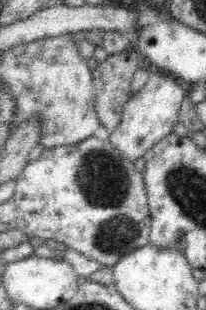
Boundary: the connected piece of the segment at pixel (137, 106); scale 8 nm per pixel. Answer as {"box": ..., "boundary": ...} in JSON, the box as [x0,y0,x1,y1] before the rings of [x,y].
{"box":[109,69,186,162],"boundary":[[[153,69],[149,80],[125,104],[123,118],[121,118],[121,122],[119,122],[119,126],[115,130],[116,132],[109,137],[110,142],[129,160],[135,162],[135,160],[141,159],[159,140],[174,133],[174,128],[180,123],[179,110],[181,110],[181,104],[185,98],[186,90],[181,87],[179,80],[176,80],[172,75],[163,76],[157,69]]]}

